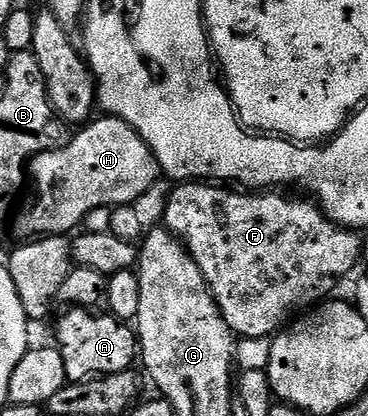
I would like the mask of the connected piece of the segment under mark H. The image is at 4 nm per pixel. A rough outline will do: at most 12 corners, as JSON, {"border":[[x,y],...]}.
{"border":[[91,119],[30,161],[22,238],[73,233],[160,177],[132,125]]}

